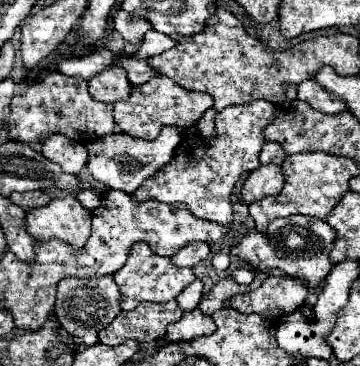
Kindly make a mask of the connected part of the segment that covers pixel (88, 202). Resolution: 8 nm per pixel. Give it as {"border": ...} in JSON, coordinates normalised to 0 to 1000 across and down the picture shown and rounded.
{"border":[[[222,516],[222,522],[211,527],[211,544],[217,544],[244,577],[261,577],[261,571],[278,560],[278,533],[272,533],[267,522],[256,522],[256,516]]]}

